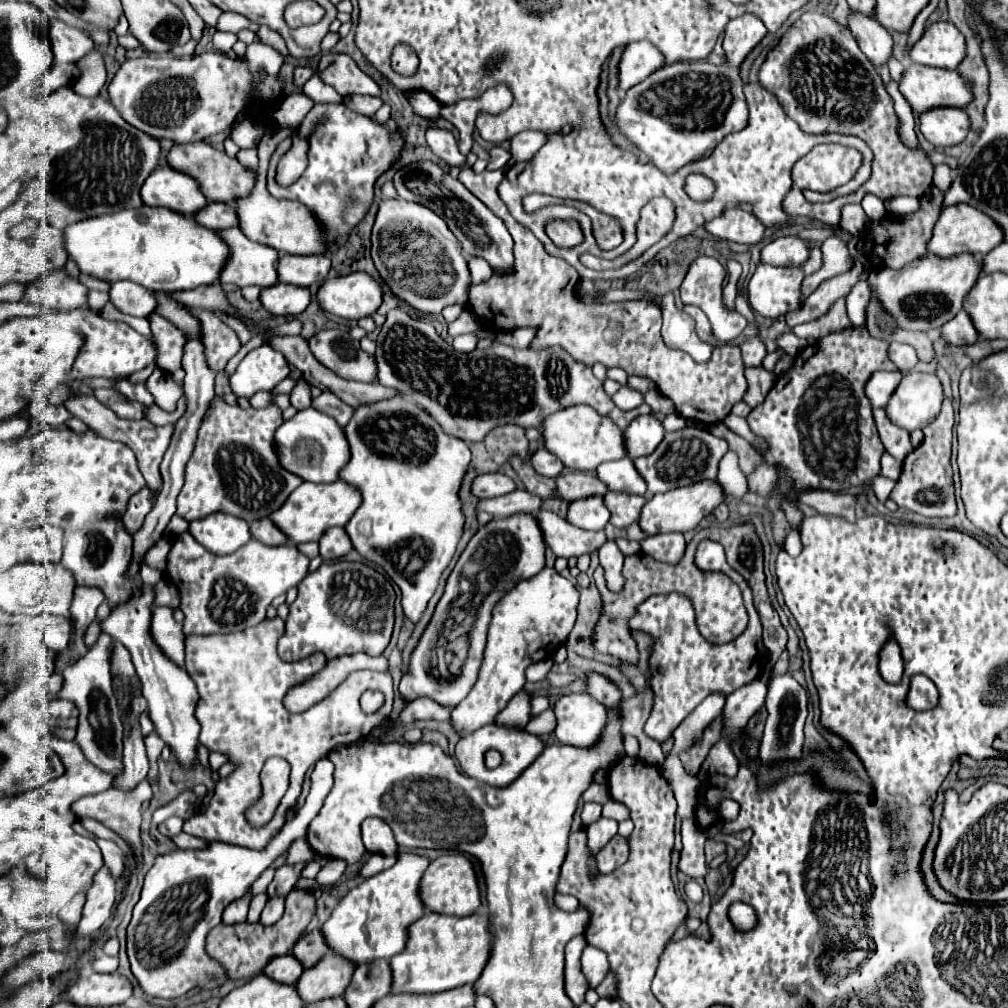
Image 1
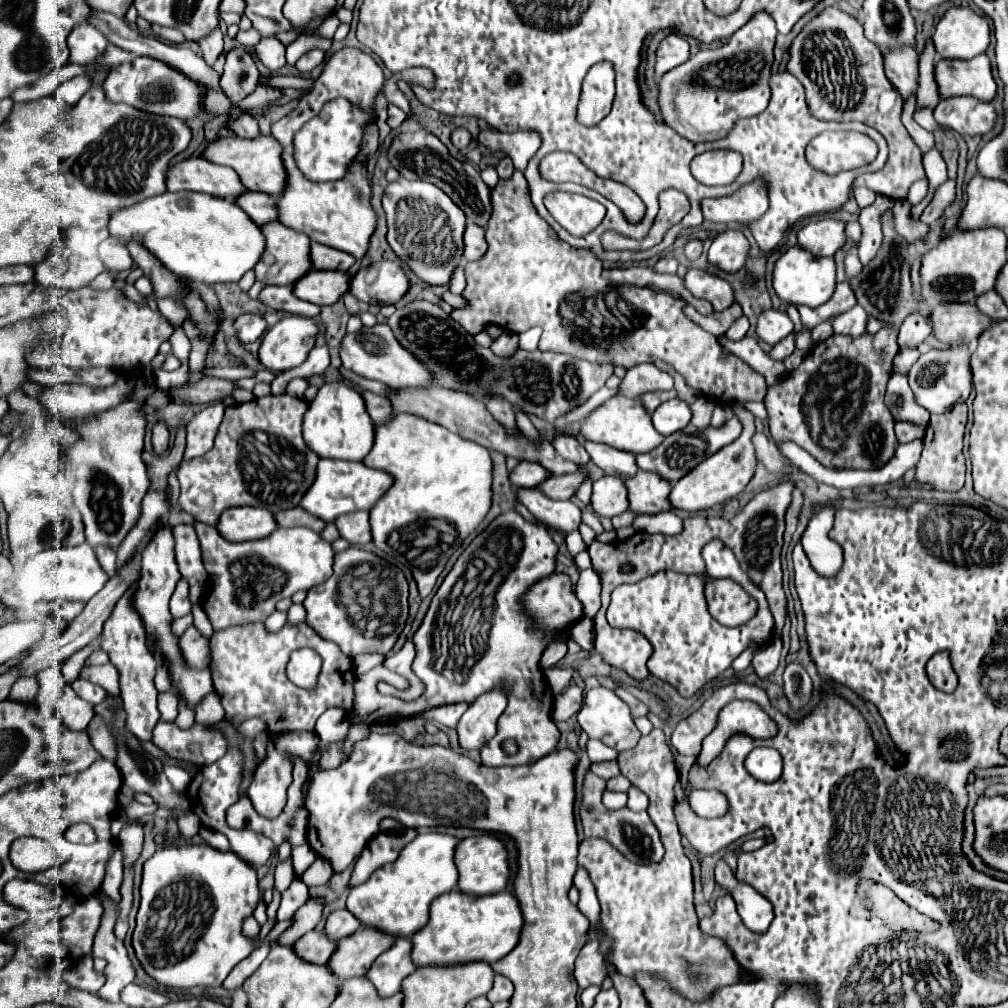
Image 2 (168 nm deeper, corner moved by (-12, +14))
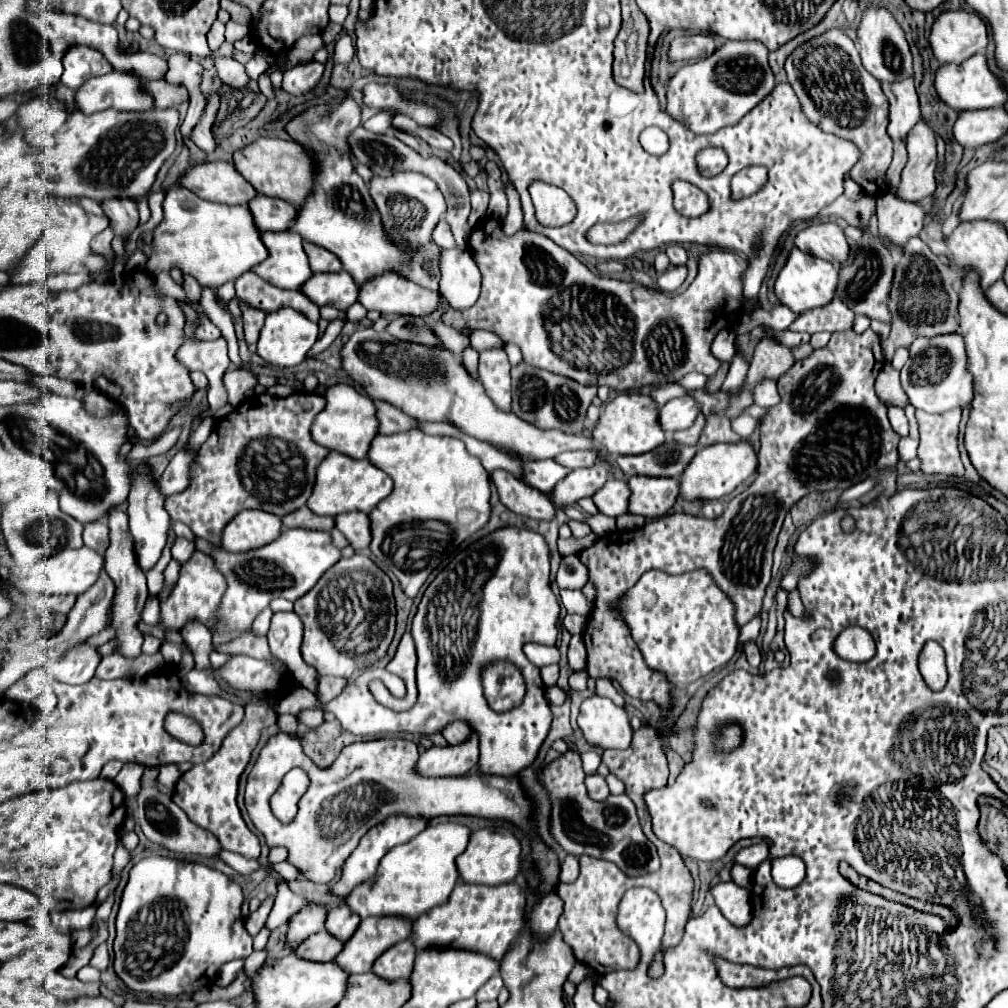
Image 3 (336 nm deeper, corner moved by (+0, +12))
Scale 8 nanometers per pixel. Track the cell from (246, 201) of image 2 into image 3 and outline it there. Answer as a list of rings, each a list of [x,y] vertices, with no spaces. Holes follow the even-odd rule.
[[[255,196],[251,202],[247,202],[249,212],[253,214],[255,226],[265,232],[283,232],[291,226],[291,220],[297,216],[297,208],[281,198],[271,196]]]

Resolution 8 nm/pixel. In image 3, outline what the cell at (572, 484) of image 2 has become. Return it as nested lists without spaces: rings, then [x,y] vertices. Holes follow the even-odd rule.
[[[599,464],[591,468],[577,468],[555,484],[555,488],[551,490],[551,498],[559,506],[571,506],[579,498],[595,494],[595,490],[599,490],[599,486],[603,486],[605,480],[607,470]]]

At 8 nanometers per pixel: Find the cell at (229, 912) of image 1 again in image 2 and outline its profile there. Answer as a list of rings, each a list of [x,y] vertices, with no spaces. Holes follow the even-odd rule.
[[[250,916],[246,918],[243,922],[242,926],[242,933],[245,936],[250,936],[251,938],[255,938],[260,933],[261,926],[259,923],[255,920],[253,916]]]

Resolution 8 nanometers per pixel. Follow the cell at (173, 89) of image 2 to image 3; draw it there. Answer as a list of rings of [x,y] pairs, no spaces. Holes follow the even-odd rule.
[[[113,68],[109,74],[95,76],[77,90],[77,108],[85,114],[95,114],[107,108],[143,112],[151,110],[155,100],[145,90],[147,78],[135,72]]]

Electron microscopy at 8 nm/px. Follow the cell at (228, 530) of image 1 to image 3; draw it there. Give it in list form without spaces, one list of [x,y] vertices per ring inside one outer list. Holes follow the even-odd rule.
[[[243,510],[223,528],[221,546],[229,552],[247,552],[275,540],[279,532],[277,516],[263,510]]]

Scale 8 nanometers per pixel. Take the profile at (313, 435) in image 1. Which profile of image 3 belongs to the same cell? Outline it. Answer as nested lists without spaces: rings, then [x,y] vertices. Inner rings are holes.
[[[335,384],[327,386],[323,392],[323,398],[327,400],[327,406],[315,416],[313,426],[311,426],[311,440],[327,450],[341,452],[349,458],[365,458],[369,444],[373,436],[377,434],[377,424],[375,422],[375,406],[369,396],[357,392],[349,384]]]

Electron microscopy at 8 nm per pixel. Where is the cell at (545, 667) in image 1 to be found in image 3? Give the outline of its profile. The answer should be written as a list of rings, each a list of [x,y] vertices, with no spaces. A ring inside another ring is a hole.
[[[525,644],[525,654],[527,658],[543,668],[543,666],[549,666],[549,664],[557,664],[559,662],[559,650],[555,646],[541,646],[541,644]]]

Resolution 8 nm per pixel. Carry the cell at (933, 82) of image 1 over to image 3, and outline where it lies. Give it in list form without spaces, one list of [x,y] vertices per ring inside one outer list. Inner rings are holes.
[[[975,54],[963,64],[943,64],[935,74],[935,90],[939,98],[955,108],[955,110],[975,110],[975,108],[997,108],[1007,102],[1007,92],[999,84],[999,80],[987,68],[985,54]]]

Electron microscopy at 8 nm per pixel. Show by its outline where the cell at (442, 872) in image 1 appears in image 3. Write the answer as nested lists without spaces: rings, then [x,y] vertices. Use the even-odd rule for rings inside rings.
[[[483,828],[483,830],[471,832],[465,852],[457,856],[459,878],[465,884],[487,884],[487,886],[511,882],[519,872],[519,854],[521,854],[519,840],[507,828],[495,828],[495,830]]]

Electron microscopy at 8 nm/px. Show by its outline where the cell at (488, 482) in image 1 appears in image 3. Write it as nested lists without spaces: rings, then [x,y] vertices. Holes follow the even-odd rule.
[[[537,460],[523,464],[525,484],[537,488],[539,492],[551,492],[555,482],[559,482],[559,478],[565,478],[565,474],[569,472],[571,470],[559,466],[555,460]]]

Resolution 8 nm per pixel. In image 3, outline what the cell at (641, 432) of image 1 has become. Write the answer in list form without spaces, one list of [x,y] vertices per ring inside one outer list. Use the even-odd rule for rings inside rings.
[[[689,396],[669,400],[663,408],[659,408],[659,426],[665,432],[685,430],[695,422],[697,412],[699,412],[699,404]]]

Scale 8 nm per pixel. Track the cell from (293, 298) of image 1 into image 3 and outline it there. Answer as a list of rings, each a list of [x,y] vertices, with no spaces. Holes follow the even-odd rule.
[[[347,272],[337,274],[313,274],[303,286],[301,292],[317,306],[335,306],[337,310],[347,310],[357,302],[359,286]]]

